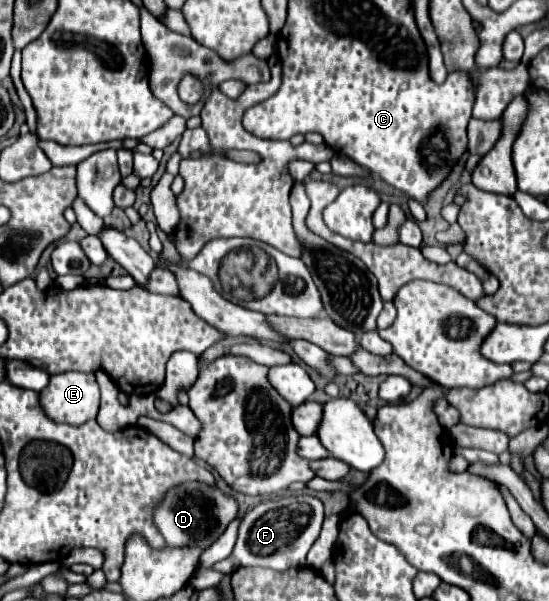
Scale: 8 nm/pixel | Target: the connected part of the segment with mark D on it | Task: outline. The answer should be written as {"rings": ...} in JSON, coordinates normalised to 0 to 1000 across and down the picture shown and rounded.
{"rings":[[[333,802],[297,825],[279,849],[279,872],[301,895],[304,912],[366,912],[377,915],[410,885],[417,869],[432,862],[432,832],[399,809],[370,802]]]}

